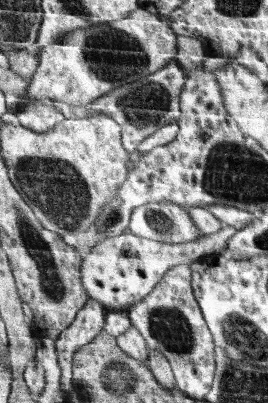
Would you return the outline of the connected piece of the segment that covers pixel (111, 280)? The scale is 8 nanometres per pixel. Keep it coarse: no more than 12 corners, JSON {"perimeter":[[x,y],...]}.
{"perimeter":[[230,230],[181,245],[131,232],[83,257],[108,310],[144,300],[169,270],[218,254]]}

